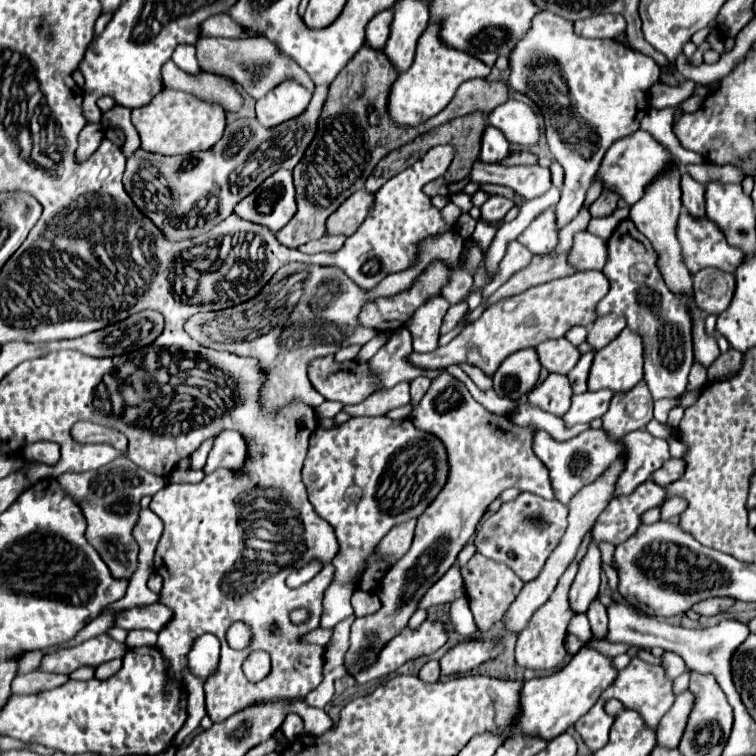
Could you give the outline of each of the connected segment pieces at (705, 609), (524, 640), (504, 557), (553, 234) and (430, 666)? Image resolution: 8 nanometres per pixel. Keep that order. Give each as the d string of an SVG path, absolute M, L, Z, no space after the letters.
M714 597L714 599L708 599L708 601L696 603L692 607L692 611L696 611L698 615L704 615L704 617L710 617L710 615L724 613L732 605L734 605L734 599L732 597Z
M588 531L588 537L584 537L584 543L580 545L580 553L576 553L572 565L568 565L568 569L560 577L560 581L558 581L556 589L552 591L550 599L544 603L544 607L540 607L532 615L532 621L528 621L524 631L518 635L516 663L520 667L528 667L528 669L556 669L566 659L564 637L566 637L566 627L568 627L570 619L574 617L574 611L568 605L568 591L570 591L570 585L572 585L572 581L576 577L576 571L578 571L578 565L580 565L580 557L584 557L584 549L588 549L588 541L592 541L592 531Z
M522 493L518 499L504 503L492 517L482 523L482 527L476 533L476 549L484 557L508 565L522 581L534 581L540 575L540 569L544 567L550 553L560 543L560 537L564 535L568 527L568 507L560 501L552 499L546 501L532 493Z
M554 207L546 209L544 213L540 213L540 217L536 217L530 227L518 237L518 241L528 247L532 253L536 255L546 255L550 251L556 249L558 245L558 225L556 225L556 215L554 215Z
M436 659L428 661L422 669L420 669L420 675L418 675L422 681L426 683L436 683L440 679L440 663Z

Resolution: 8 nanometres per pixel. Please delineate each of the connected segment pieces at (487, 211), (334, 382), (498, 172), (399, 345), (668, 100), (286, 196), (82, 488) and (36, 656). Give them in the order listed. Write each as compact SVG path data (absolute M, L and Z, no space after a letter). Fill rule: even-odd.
M490 197L480 209L482 209L482 219L486 221L500 221L504 215L512 209L512 201L506 197Z
M322 357L308 365L308 377L324 399L344 405L362 403L362 399L376 391L376 379L370 375L368 363L360 361L336 363L334 357Z
M482 161L474 163L472 181L504 185L520 193L524 199L534 199L552 187L550 169L542 165L488 165Z
M406 327L396 331L392 339L368 361L372 365L372 371L380 375L380 385L382 389L394 387L400 381L406 379L416 379L420 375L428 375L430 379L438 377L440 371L444 369L430 369L424 371L408 361L408 353L412 353L412 335Z
M682 81L682 83L676 85L676 87L656 83L656 85L652 85L650 91L648 91L650 103L652 103L652 107L656 107L656 109L678 107L682 101L686 101L688 97L692 97L692 93L696 91L698 85L700 85L700 83L694 83L694 81Z
M278 169L254 193L244 197L234 213L246 221L268 227L278 233L296 213L296 189L292 171Z
M120 457L108 463L108 467L100 467L96 471L64 473L58 477L58 483L64 485L66 493L76 497L76 501L80 503L88 519L86 537L94 545L94 549L100 553L100 557L108 563L112 575L116 579L128 581L128 575L132 575L138 567L138 543L132 537L132 529L138 521L140 499L144 495L158 493L164 487L164 477L156 477L136 467L126 457ZM90 479L92 479L92 493L90 493Z
M32 651L32 653L22 655L22 657L18 659L18 665L20 665L18 673L24 675L24 673L30 673L30 671L38 669L38 667L40 667L40 661L42 661L44 655L46 655L46 653L42 653L42 651Z

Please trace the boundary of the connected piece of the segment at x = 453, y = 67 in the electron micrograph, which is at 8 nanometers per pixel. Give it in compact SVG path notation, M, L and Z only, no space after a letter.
M428 25L424 35L418 41L416 57L412 67L406 73L400 73L396 83L390 91L390 115L400 125L418 125L440 113L454 97L456 89L474 77L488 77L490 67L484 65L480 59L472 57L470 53L464 53L460 49L452 49L440 41L440 25Z

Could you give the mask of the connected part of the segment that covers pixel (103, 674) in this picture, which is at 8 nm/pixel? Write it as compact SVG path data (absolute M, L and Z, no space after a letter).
M113 659L98 666L95 670L95 677L99 680L106 680L116 674L122 667L121 659Z

